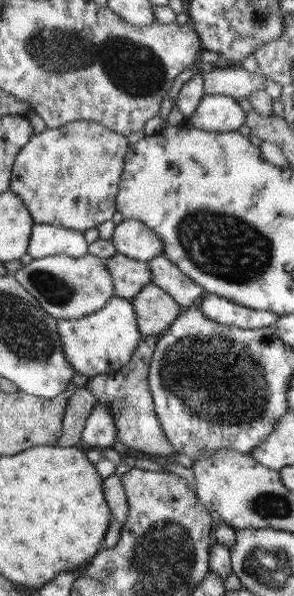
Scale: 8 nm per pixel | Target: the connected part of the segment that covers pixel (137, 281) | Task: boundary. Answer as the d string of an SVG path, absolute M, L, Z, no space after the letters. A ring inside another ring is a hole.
M117 253L112 258L104 259L104 265L112 273L116 296L130 300L146 284L152 283L152 271L148 261L134 260Z

